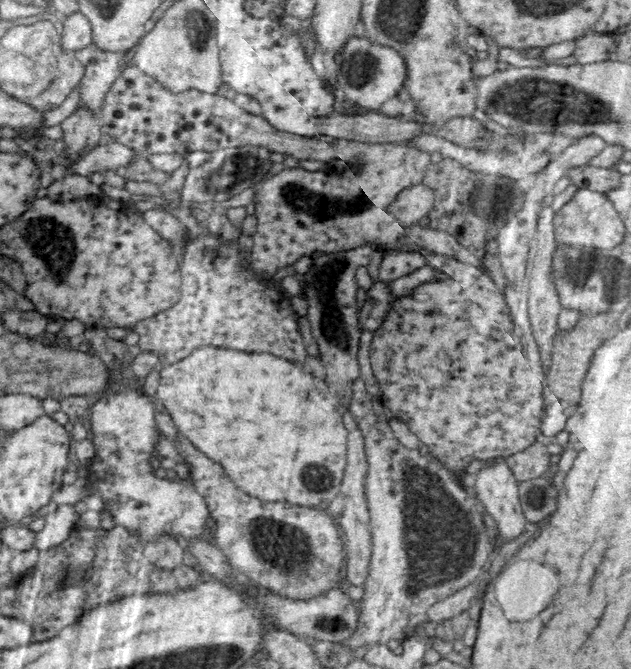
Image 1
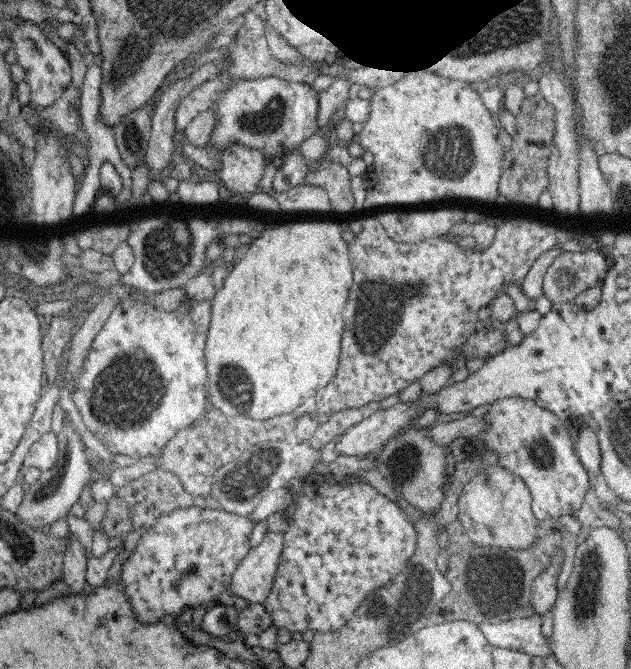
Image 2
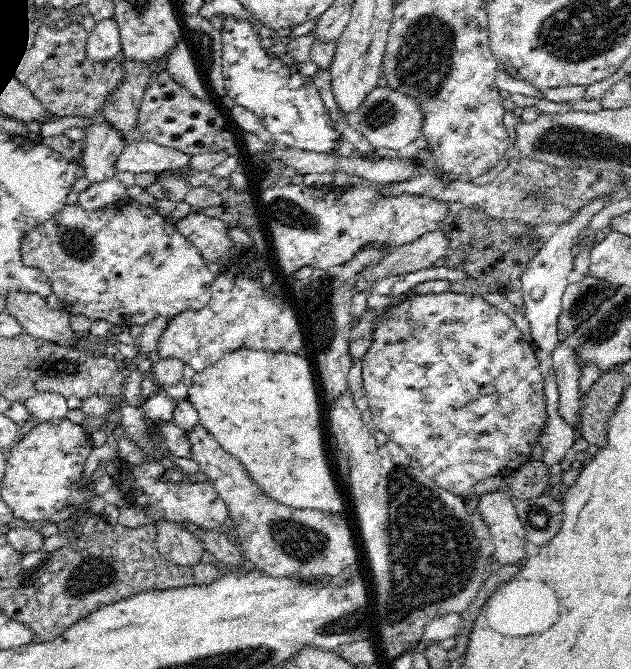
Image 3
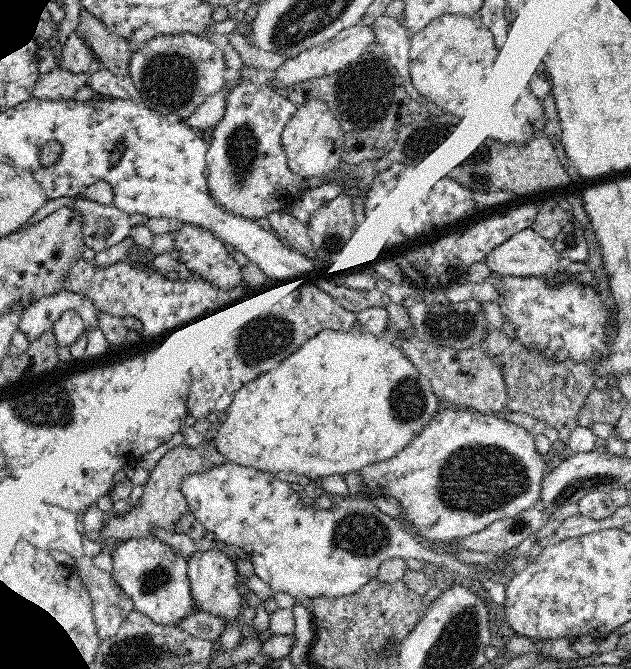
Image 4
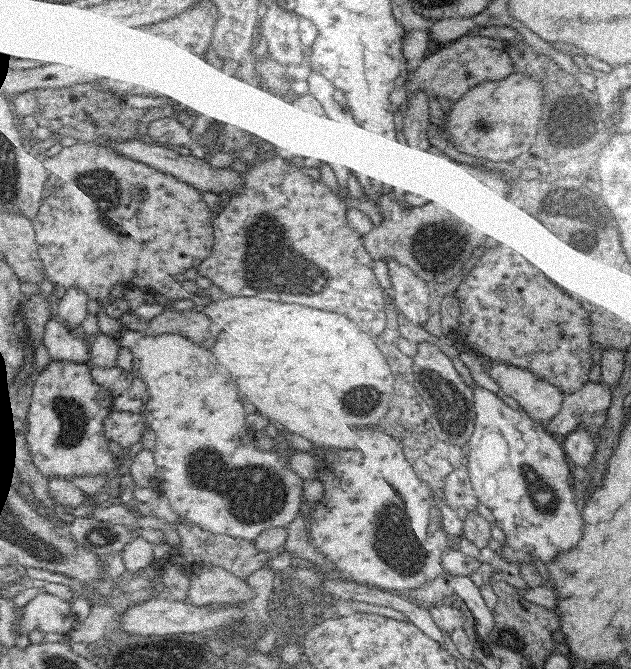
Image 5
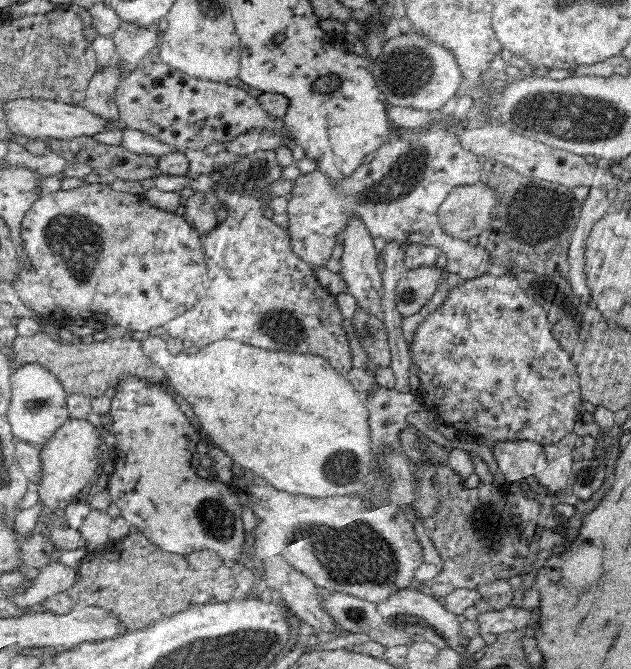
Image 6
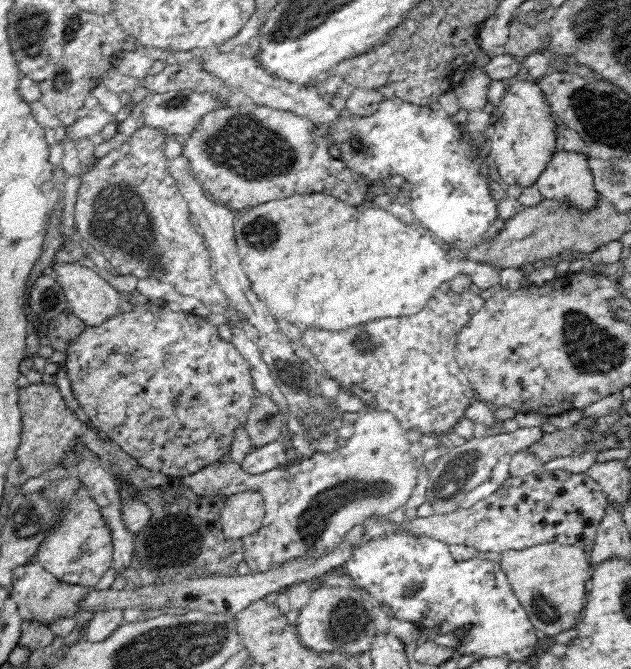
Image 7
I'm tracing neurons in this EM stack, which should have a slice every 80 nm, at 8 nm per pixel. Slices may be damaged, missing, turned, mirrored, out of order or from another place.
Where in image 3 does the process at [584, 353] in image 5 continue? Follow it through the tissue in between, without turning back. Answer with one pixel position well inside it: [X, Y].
[453, 380]

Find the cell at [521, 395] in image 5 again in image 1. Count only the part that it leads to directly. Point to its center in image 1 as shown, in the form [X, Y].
[498, 489]

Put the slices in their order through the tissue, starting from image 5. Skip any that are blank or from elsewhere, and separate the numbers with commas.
5, 2, 4, 6, 7, 1, 3

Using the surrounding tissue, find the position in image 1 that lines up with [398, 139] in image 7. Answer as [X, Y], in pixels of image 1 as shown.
[152, 512]

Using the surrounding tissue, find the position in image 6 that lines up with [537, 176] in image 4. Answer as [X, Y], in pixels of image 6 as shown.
[605, 373]

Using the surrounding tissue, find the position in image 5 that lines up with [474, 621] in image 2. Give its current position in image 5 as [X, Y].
[602, 145]

